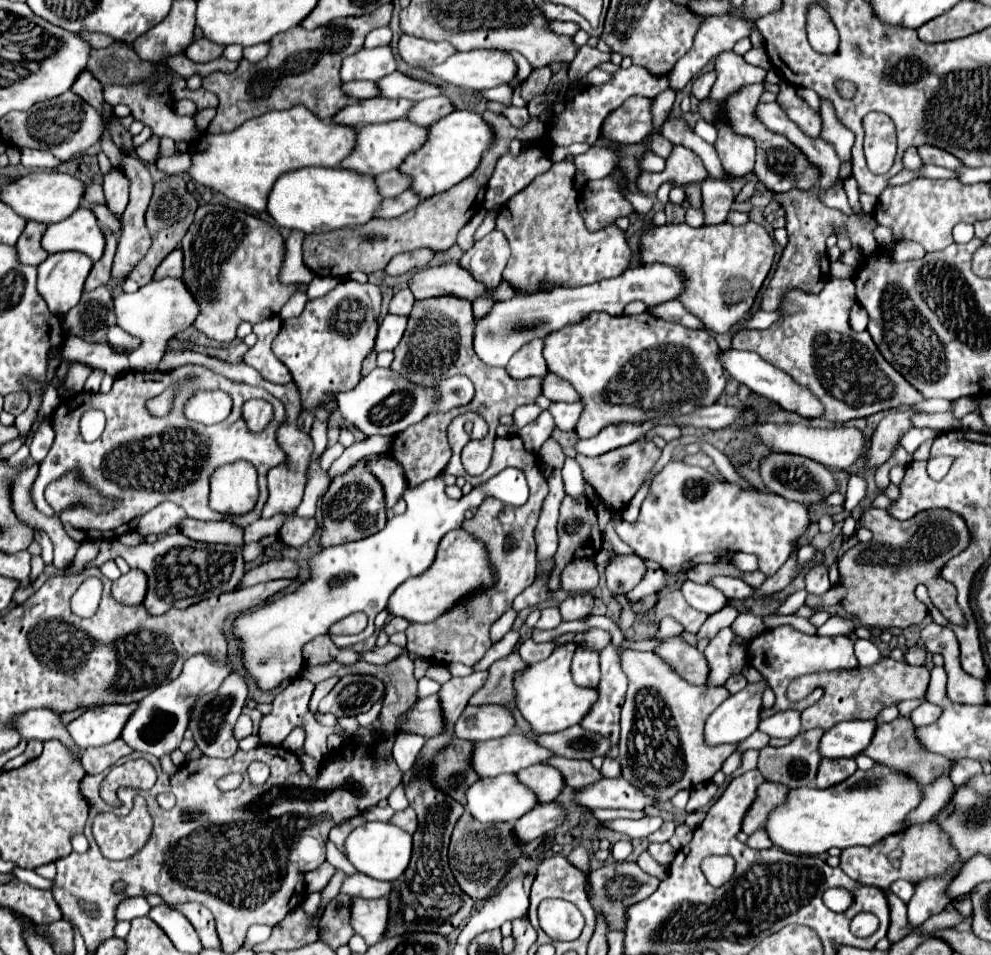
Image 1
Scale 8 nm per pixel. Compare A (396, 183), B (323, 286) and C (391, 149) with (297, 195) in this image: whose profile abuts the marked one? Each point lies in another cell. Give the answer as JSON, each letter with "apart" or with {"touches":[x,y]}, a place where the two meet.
{"A":{"touches":[376,190]},"B":"apart","C":{"touches":[356,171]}}

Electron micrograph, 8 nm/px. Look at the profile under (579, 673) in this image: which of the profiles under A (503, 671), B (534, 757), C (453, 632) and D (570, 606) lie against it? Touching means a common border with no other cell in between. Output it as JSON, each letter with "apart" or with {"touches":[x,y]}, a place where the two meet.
{"A":"apart","B":"apart","C":"apart","D":"apart"}

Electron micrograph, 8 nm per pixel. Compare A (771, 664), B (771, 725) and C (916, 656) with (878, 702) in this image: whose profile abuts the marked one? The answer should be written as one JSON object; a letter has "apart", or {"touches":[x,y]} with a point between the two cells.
{"A":{"touches":[813,689]},"B":{"touches":[801,721]},"C":{"touches":[913,665]}}

